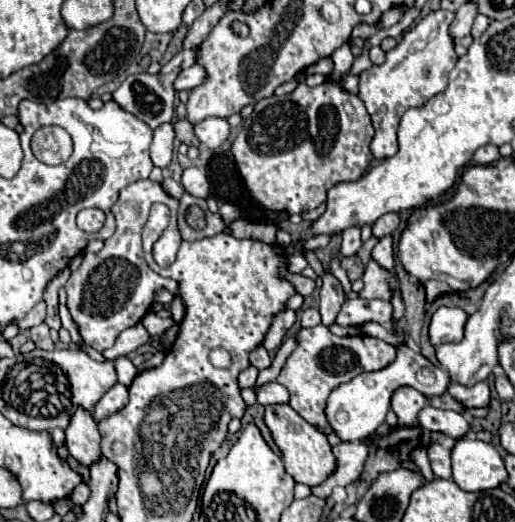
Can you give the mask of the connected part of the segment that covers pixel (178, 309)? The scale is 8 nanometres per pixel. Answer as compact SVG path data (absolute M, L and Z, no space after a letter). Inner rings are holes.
M176 295L171 302L170 312L172 314L172 319L175 319L174 321L176 323L180 323L185 314L185 306L179 295Z

